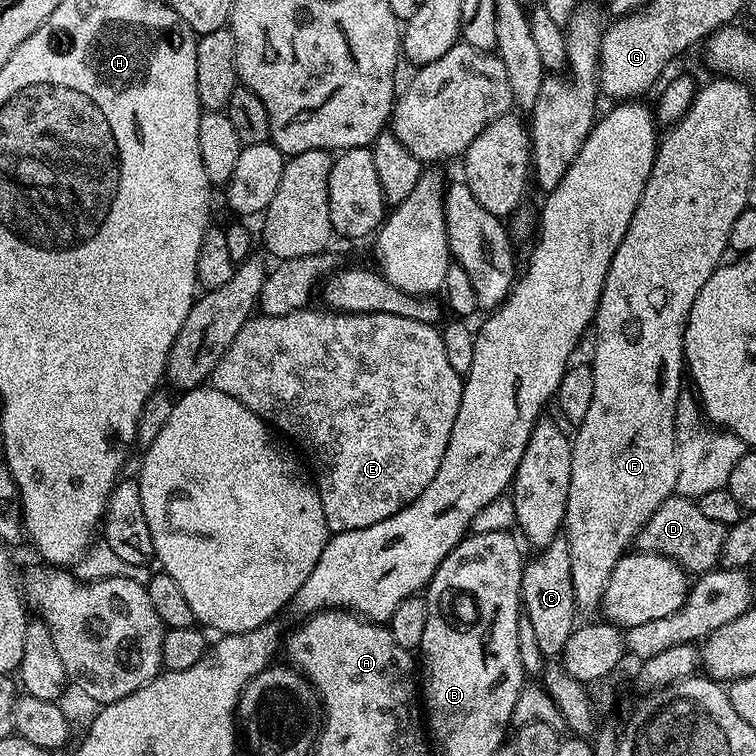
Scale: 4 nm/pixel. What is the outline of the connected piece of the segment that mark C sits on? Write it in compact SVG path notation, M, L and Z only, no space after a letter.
M564 538L551 540L535 553L536 557L523 565L520 602L522 615L530 618L530 627L538 642L538 650L546 658L556 658L563 653L572 629L577 627L578 609L574 598L574 584L570 578L570 550Z

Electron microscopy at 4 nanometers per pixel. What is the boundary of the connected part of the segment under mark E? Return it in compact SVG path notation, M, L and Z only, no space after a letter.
M309 306L281 316L253 315L252 319L244 323L242 330L238 330L234 342L230 342L230 350L222 354L222 362L218 362L218 366L212 372L210 384L211 387L222 390L222 394L230 394L230 398L238 398L242 406L258 414L285 437L293 436L304 447L309 460L307 463L314 469L314 483L322 498L329 533L362 530L366 526L374 526L374 522L382 522L382 518L390 518L398 514L398 510L414 502L414 498L418 498L418 494L422 494L422 490L426 490L426 486L434 482L442 466L442 454L446 454L446 446L450 446L450 434L454 430L454 418L458 418L458 406L462 402L464 382L454 370L454 366L450 366L450 361L446 359L446 350L442 347L439 327L414 322L414 318L402 318L398 314L331 310L315 312L314 309L315 307Z

